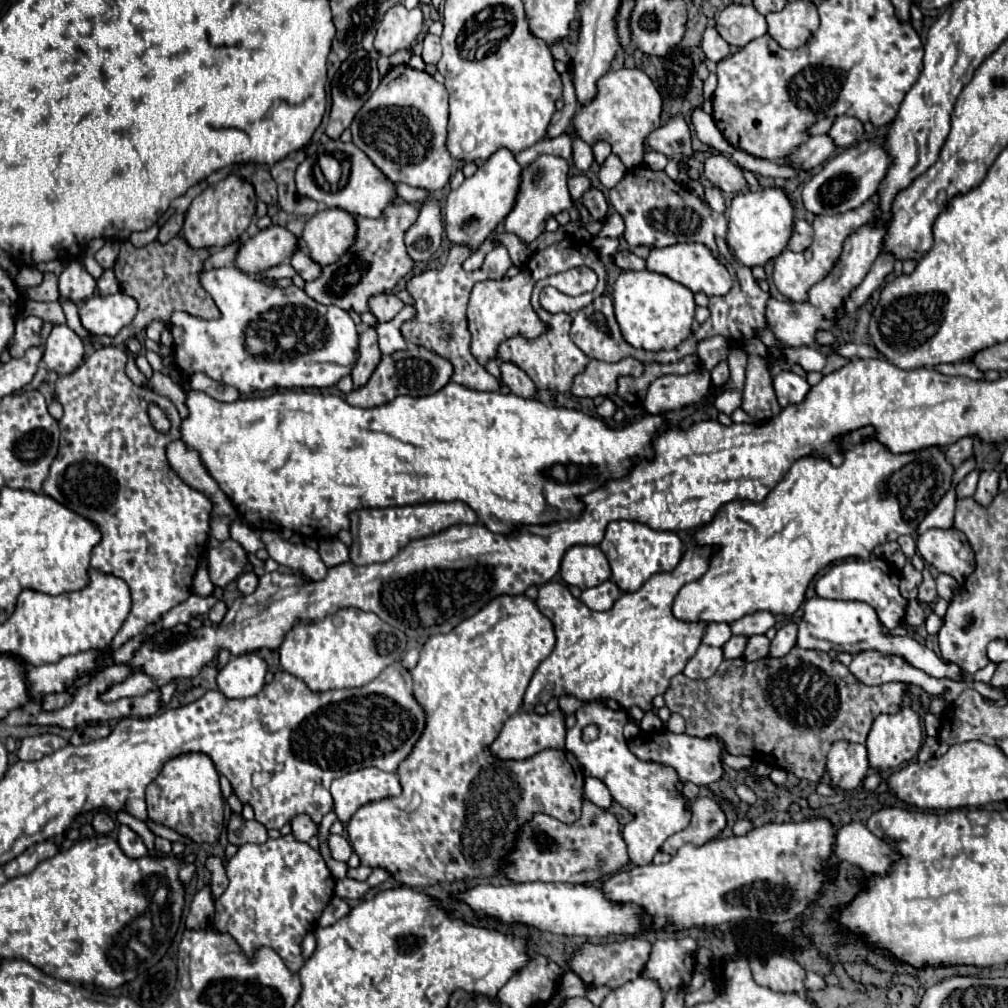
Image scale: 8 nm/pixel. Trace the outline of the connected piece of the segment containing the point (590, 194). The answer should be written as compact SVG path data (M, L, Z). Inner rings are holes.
M591 187L591 189L587 189L585 193L583 193L583 205L587 207L587 209L597 209L597 219L599 221L603 221L605 217L607 217L607 209L609 209L609 205L607 205L607 199L605 199L605 195L601 193L601 189L597 189L597 187Z

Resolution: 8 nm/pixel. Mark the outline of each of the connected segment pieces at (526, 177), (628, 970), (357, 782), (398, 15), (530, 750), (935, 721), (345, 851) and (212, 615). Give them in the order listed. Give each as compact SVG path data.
M541 155L533 163L523 167L519 195L515 199L511 213L505 219L505 231L519 235L525 243L535 241L545 231L545 223L549 217L555 217L557 213L567 211L567 207L573 205L569 199L567 181L569 181L569 163L557 155Z
M627 937L621 941L603 941L603 943L585 941L573 951L573 955L569 959L569 967L573 973L577 973L583 979L583 983L589 989L599 987L599 985L615 989L643 973L647 961L649 961L649 953L651 953L651 943L647 939L639 939L639 937Z
M365 767L331 783L331 795L335 799L335 813L341 823L347 823L353 813L365 803L395 797L401 793L397 775L385 773L375 767Z
M403 5L389 9L383 17L377 35L375 35L375 49L389 57L401 49L409 49L421 33L423 13L419 7L407 11Z
M519 711L517 715L509 717L507 723L503 725L499 737L491 743L489 751L491 755L495 755L497 759L515 759L515 761L523 761L529 759L533 755L537 755L543 749L563 749L565 747L565 725L563 725L563 713L555 711L555 713L547 713L547 715L537 715L537 713L523 713Z
M926 713L923 719L925 733L929 737L937 737L941 727L940 719L932 713Z
M329 835L327 837L327 849L329 849L329 855L337 861L345 862L349 861L353 849L341 835Z
M217 601L217 603L215 603L211 609L209 609L209 621L211 621L213 625L219 625L219 623L223 621L225 613L227 613L225 603L223 603L223 601Z

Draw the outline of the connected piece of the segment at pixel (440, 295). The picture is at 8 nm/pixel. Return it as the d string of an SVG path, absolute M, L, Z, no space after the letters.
M453 245L447 257L447 263L443 269L431 269L425 271L413 279L407 281L407 291L415 299L417 315L413 321L403 323L401 333L407 341L413 341L421 347L433 349L441 357L447 357L453 365L453 381L459 385L465 385L475 391L499 391L501 379L489 375L485 367L481 367L470 352L471 333L468 328L467 306L471 295L471 289L477 281L485 279L503 279L507 269L511 267L511 259L505 245L497 245L491 253L487 253L485 263L477 271L463 271L461 263L465 261L465 255L471 255L469 249L463 249L459 245Z

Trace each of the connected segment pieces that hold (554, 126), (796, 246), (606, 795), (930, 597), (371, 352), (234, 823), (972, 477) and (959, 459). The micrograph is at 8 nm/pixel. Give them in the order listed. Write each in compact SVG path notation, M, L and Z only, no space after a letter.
M569 71L563 75L563 101L565 101L565 107L551 117L551 123L549 123L549 129L547 129L547 139L555 139L561 133L565 133L573 115L575 115L575 111L577 111L577 107L579 107L579 103L575 99L575 89L573 89Z
M797 219L793 225L793 235L791 235L787 247L791 251L805 251L811 243L813 243L813 227L807 221Z
M593 777L585 779L585 799L601 809L609 809L613 803L609 789L599 779L593 779Z
M923 569L923 583L919 585L919 601L925 603L933 603L937 599L937 591L935 591L935 579L931 577L931 573L927 569Z
M365 329L359 335L359 359L351 371L355 389L361 389L369 381L369 377L375 371L375 367L379 365L379 361L381 361L381 351L377 345L377 333L375 333L375 329Z
M231 815L227 825L227 837L229 843L237 847L247 843L265 843L269 839L267 829L263 825L259 825L257 821L245 821L241 815Z
M969 473L969 475L957 485L957 497L971 497L971 495L975 493L977 479L979 479L977 473Z
M969 437L959 439L955 445L947 447L947 461L957 469L961 463L965 463L971 457L971 447L973 447L973 441Z

